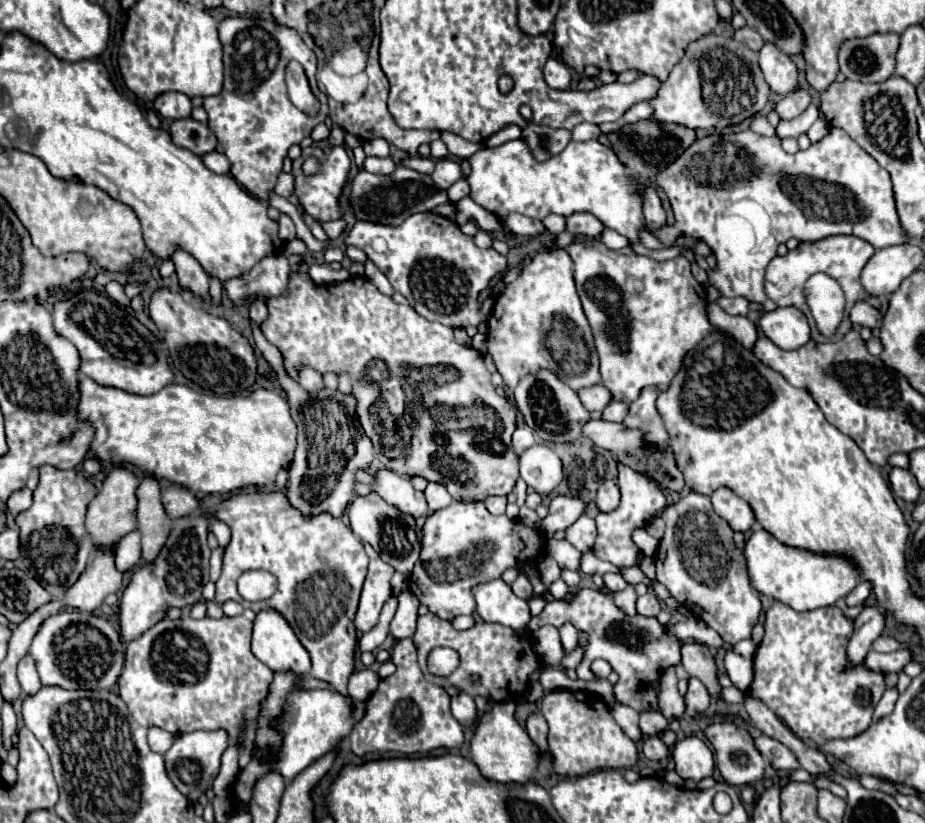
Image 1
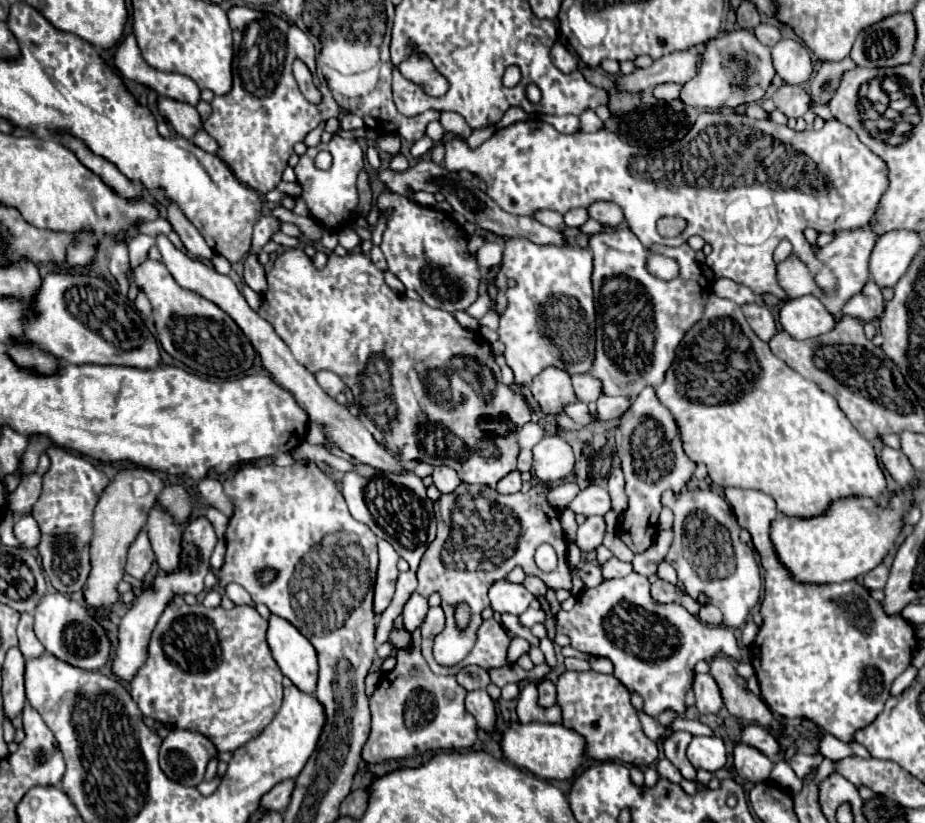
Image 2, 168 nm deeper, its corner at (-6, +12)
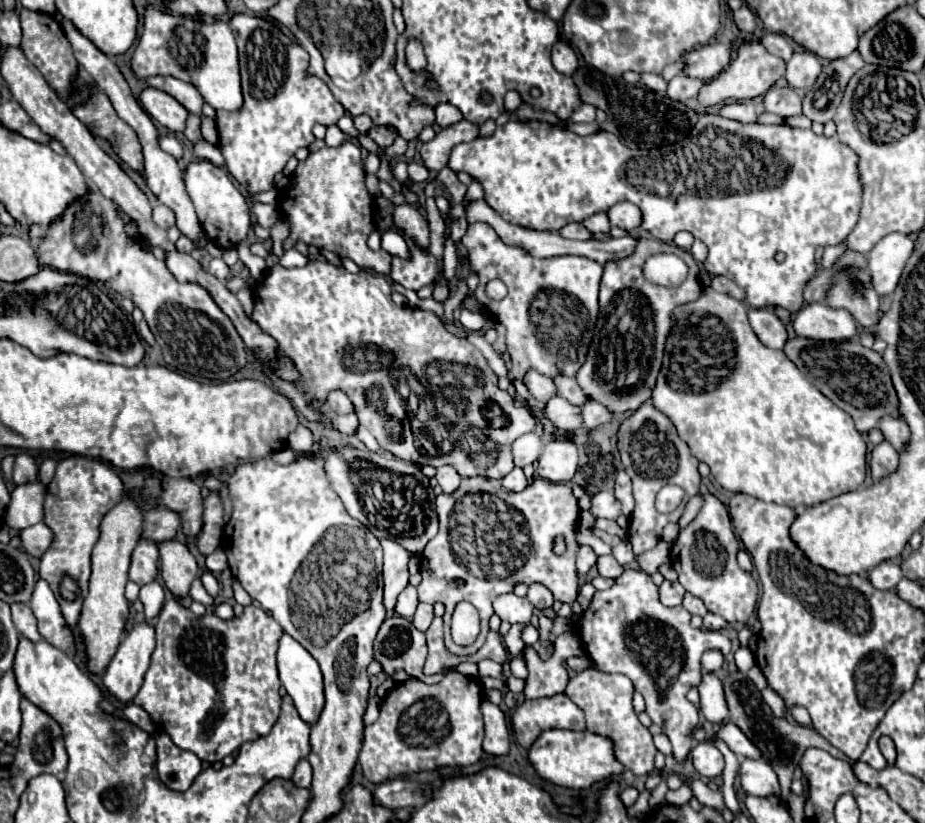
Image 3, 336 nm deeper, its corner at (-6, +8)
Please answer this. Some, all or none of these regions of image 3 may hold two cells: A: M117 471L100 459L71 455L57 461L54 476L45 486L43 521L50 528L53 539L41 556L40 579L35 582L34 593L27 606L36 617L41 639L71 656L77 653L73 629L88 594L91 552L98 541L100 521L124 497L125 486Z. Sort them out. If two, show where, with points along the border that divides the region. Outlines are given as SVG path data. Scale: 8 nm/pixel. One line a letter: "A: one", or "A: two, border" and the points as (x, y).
A: two, border (40, 579), (43, 579), (48, 584), (57, 600), (65, 622), (72, 629)

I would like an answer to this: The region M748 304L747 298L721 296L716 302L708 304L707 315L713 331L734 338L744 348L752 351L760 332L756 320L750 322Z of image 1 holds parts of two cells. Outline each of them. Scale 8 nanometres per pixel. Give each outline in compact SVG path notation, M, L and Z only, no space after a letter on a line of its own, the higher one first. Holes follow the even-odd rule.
M721 296L717 300L720 308L724 310L724 313L731 314L732 316L750 316L749 300L747 298L728 298Z
M717 301L708 304L707 315L713 331L726 334L734 338L744 348L753 350L753 346L760 335L756 320L753 319L750 322L750 316L732 316L724 313Z

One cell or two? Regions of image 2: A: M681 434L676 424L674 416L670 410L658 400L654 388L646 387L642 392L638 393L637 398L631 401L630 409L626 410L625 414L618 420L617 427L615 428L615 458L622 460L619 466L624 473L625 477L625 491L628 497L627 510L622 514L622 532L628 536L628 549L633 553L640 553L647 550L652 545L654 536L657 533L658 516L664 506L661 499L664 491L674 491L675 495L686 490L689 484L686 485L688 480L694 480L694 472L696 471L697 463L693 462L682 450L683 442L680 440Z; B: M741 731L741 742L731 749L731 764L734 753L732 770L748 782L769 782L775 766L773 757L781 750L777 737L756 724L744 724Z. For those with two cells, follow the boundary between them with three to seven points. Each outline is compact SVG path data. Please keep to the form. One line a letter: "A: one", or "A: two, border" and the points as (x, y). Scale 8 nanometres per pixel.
A: one
B: two, border (740, 744), (750, 745), (772, 759)

